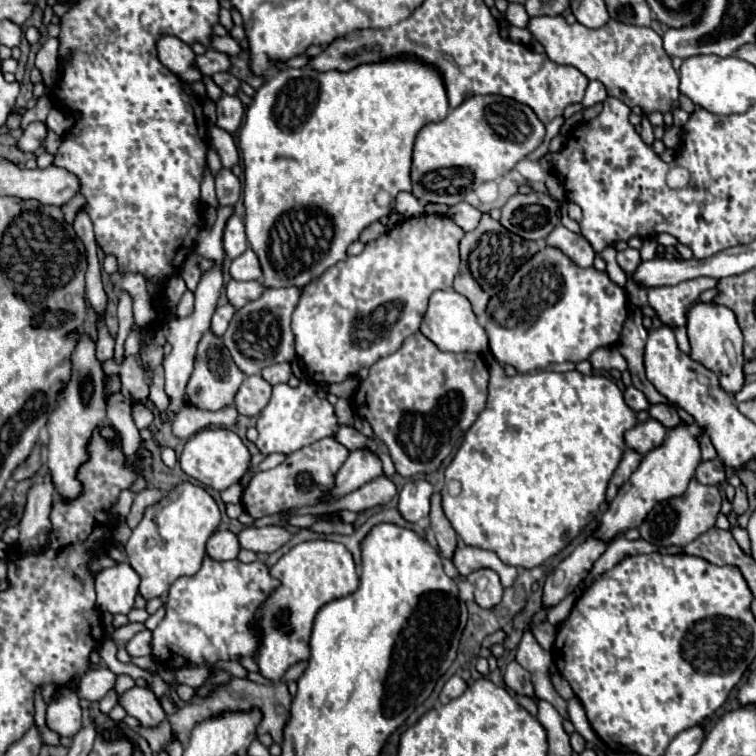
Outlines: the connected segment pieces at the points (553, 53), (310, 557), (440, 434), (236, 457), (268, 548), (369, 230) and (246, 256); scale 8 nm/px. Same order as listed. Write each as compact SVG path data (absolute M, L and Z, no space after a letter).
M530 17L530 31L532 35L544 45L546 55L560 63L576 67L580 73L584 73L588 79L598 79L604 83L608 95L622 99L628 107L640 107L644 115L652 115L656 111L670 113L672 103L678 99L678 73L674 71L670 57L662 49L662 37L654 33L650 27L626 27L624 23L608 21L600 29L582 27L580 23L568 25L564 17Z
M308 541L292 547L280 561L270 567L270 575L280 581L280 587L266 599L258 611L258 621L262 629L262 643L258 649L260 675L280 681L286 669L298 661L310 657L310 635L314 617L326 603L354 593L360 585L352 553L336 541Z
M418 331L396 353L370 367L370 375L360 383L352 403L390 449L396 471L410 479L438 471L454 443L484 411L486 397L488 369L482 355L444 353Z
M202 429L200 433L192 435L188 443L184 445L184 451L180 455L180 465L186 475L192 479L214 487L216 491L224 491L232 483L238 483L244 475L244 471L250 465L250 453L242 439L230 431L230 429Z
M282 525L272 527L244 527L238 533L238 541L242 549L250 549L254 553L274 553L290 539L290 531Z
M376 221L376 223L372 223L370 227L366 227L366 231L362 231L362 243L370 243L370 241L374 241L374 239L378 239L382 233L386 233L386 225L382 225L380 221Z
M246 249L240 257L236 257L230 265L230 275L236 281L250 281L250 279L260 279L262 269L258 263L258 257L254 255L252 249Z

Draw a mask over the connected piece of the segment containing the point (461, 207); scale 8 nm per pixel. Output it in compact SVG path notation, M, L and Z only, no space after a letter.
M458 203L458 205L454 205L454 207L450 207L448 209L448 217L462 229L462 231L474 231L476 229L476 225L478 225L478 221L480 221L480 217L482 217L482 211L478 211L476 207L472 207L472 205L468 205L468 203Z

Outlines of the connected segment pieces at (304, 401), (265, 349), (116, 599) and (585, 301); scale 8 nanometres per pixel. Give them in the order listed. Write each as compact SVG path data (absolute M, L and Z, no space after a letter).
M302 379L300 387L288 387L286 383L274 385L272 399L258 417L256 429L258 429L258 441L256 447L262 455L270 453L294 453L318 439L332 437L338 429L338 421L334 415L334 407L328 403L328 399L318 399L314 393L316 385L310 383L310 379Z
M286 287L282 291L264 289L264 293L256 301L246 303L242 309L234 313L228 325L228 331L224 333L222 339L234 363L244 375L256 375L264 367L292 361L296 357L294 337L290 331L290 317L292 317L292 311L296 309L300 293L302 291L294 291L294 287Z
M120 563L116 567L104 569L96 575L96 595L98 609L102 613L128 613L134 607L134 597L138 595L140 577L128 565Z
M542 247L534 259L514 273L504 291L490 299L482 325L494 357L502 365L512 365L518 373L530 373L546 369L550 363L578 363L596 349L614 345L626 313L626 293L606 273L594 267L574 267L562 251Z

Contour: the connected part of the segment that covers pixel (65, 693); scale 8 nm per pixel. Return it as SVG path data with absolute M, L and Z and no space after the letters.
M62 687L54 693L48 703L46 723L60 737L74 737L82 729L82 709L74 689Z

